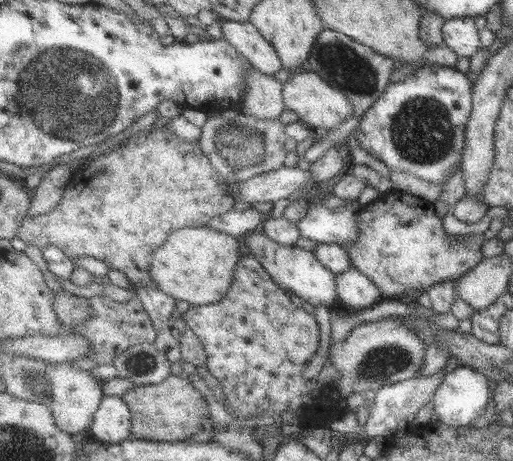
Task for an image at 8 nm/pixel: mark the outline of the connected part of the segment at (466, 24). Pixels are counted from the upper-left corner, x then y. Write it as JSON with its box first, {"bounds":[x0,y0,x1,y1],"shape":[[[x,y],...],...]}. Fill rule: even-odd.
{"bounds":[441,17,481,58],"shape":[[[460,17],[445,20],[441,26],[443,43],[458,57],[470,58],[481,48],[478,29],[473,17]]]}

